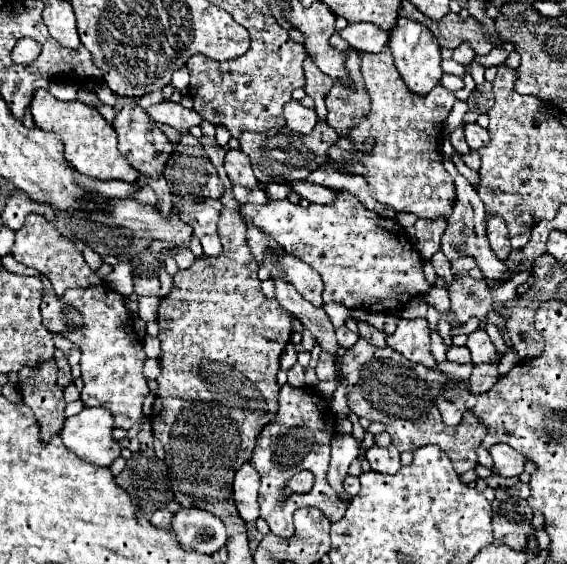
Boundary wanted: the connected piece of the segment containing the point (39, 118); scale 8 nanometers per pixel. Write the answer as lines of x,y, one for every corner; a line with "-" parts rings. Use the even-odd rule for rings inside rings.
38,89
36,95
32,97
30,111
32,111
36,127
62,135
66,161
78,173
92,179
100,179
100,181
112,181
112,179
126,181
126,183
138,181
140,173
126,161
126,157
120,155
116,147
118,143
116,131
106,123
106,119
100,115
98,109
88,107
80,101
60,101
54,95
50,95
46,89

